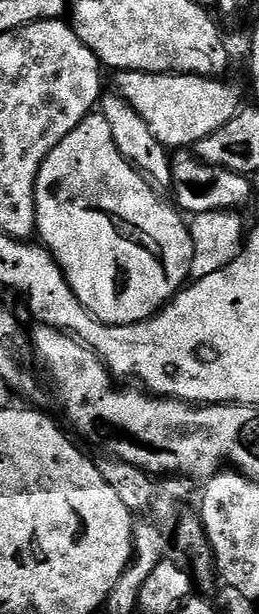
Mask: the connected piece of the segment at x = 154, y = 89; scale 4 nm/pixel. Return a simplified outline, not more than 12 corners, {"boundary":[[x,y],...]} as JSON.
{"boundary":[[120,71],[118,94],[168,149],[241,110],[227,81]]}

